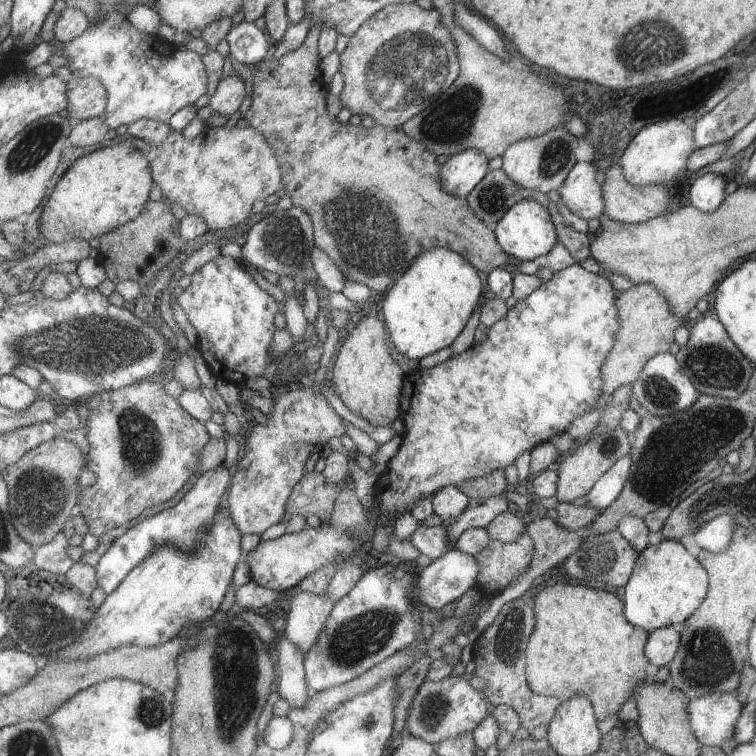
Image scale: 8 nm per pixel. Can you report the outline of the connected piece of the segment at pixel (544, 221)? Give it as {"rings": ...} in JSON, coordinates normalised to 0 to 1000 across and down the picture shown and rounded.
{"rings":[[[687,267],[687,270],[681,270],[671,280],[671,286],[665,286],[663,294],[655,299],[655,312],[657,312],[665,333],[671,339],[687,344],[687,347],[713,344],[716,339],[724,339],[734,328],[734,323],[739,320],[731,288],[729,288],[726,278],[713,267]]]}

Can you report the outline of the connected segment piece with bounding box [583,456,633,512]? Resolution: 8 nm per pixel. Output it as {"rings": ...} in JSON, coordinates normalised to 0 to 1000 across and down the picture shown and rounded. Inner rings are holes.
{"rings":[[[835,603],[813,614],[813,619],[808,619],[808,624],[803,624],[798,635],[792,635],[787,646],[782,646],[782,651],[776,651],[771,672],[784,672],[787,677],[800,677],[803,672],[808,672],[811,664],[821,656],[824,646],[829,646],[829,635],[835,630],[835,614],[837,614]]]}

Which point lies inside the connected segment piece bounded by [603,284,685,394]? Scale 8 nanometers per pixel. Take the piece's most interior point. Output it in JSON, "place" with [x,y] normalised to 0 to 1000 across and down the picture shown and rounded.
{"place":[857,431]}

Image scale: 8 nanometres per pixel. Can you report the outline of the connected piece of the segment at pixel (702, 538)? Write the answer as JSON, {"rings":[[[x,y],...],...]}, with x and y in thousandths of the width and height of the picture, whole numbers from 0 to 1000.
{"rings":[[[946,683],[930,693],[925,693],[914,706],[917,706],[917,717],[927,725],[927,728],[940,728],[940,730],[951,730],[962,722],[964,712],[967,712],[967,701],[970,701],[970,688],[967,683]]]}

